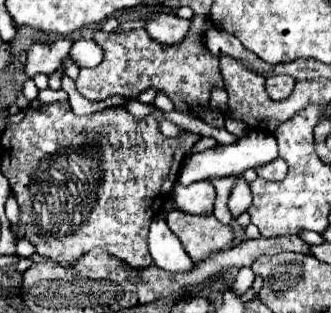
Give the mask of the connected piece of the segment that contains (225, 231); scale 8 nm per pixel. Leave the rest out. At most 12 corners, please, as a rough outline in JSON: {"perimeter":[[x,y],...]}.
{"perimeter":[[176,209],[168,227],[194,263],[234,241],[214,215]]}

